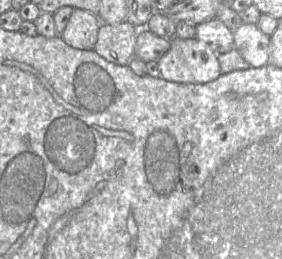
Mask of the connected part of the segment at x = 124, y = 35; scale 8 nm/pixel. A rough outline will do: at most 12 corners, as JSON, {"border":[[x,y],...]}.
{"border":[[129,21],[101,24],[94,50],[128,65],[140,28]]}

